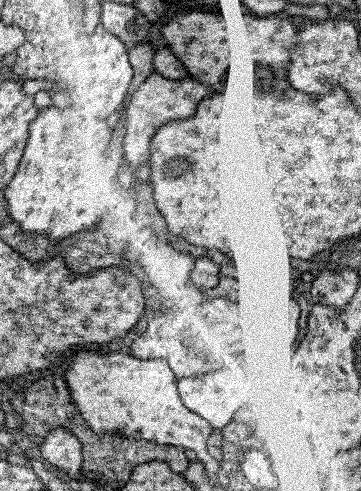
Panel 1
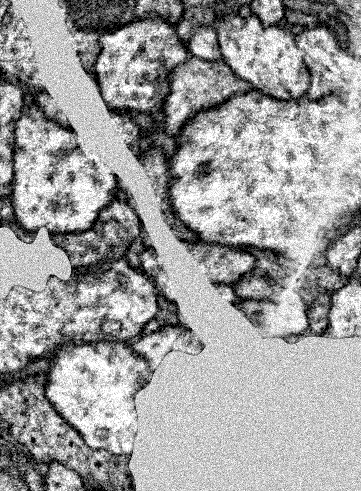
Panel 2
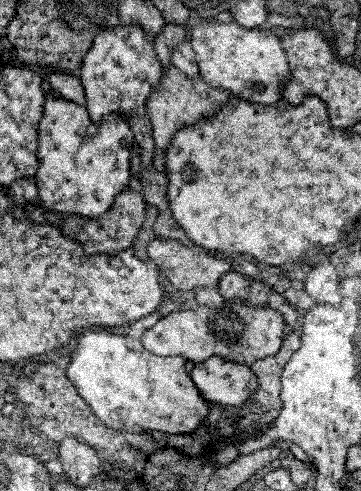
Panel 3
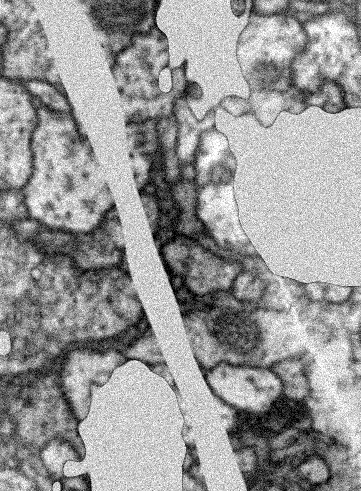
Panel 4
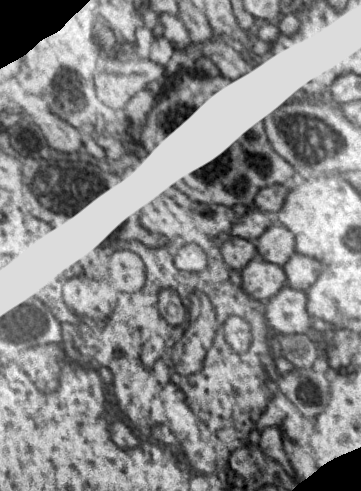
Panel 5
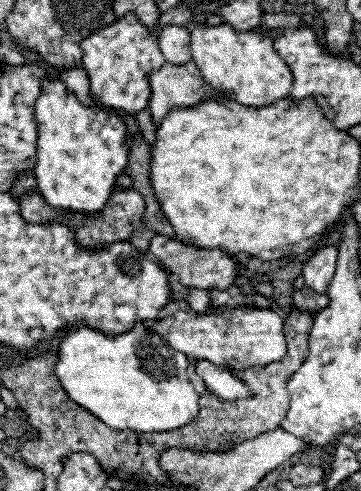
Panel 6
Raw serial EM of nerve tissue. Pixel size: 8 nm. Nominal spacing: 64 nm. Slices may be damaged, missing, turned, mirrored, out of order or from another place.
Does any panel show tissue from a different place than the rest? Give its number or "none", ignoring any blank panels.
5

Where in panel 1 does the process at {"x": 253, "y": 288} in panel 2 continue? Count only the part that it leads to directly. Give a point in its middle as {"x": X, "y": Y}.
{"x": 204, "y": 274}

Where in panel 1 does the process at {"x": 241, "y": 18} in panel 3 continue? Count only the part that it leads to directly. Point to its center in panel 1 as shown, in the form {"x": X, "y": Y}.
{"x": 265, "y": 1}

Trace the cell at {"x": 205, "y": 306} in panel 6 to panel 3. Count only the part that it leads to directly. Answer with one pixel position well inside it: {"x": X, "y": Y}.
{"x": 209, "y": 297}

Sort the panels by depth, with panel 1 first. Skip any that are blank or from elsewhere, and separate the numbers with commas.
1, 4, 3, 2, 6

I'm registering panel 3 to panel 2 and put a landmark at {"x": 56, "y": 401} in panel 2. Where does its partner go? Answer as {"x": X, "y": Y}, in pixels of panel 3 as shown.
{"x": 72, "y": 384}

